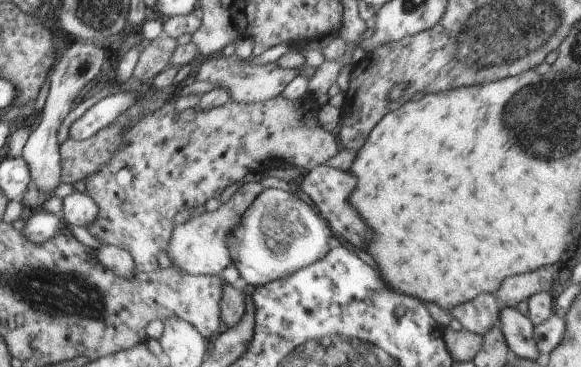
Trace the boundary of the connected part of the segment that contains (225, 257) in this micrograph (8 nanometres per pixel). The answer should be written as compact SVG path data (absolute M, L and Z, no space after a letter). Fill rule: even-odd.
M265 177L255 183L244 184L215 211L202 211L199 214L196 212L183 225L174 225L173 236L171 236L167 250L173 265L179 271L189 273L189 275L221 275L223 270L231 264L229 249L227 249L227 235L241 223L241 217L249 210L254 199L269 188L287 192L291 190L287 181Z

